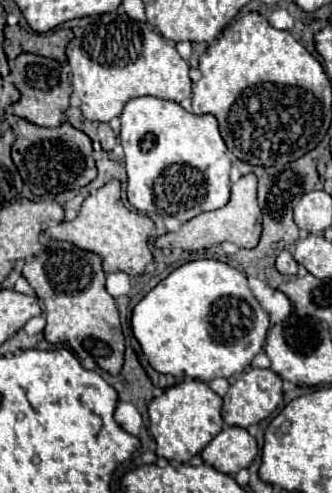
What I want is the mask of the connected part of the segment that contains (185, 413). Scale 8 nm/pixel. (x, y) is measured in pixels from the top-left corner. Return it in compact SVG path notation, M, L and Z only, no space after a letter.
M201 380L179 382L167 388L149 404L149 432L157 442L157 456L169 462L189 462L199 454L223 428L221 398Z

